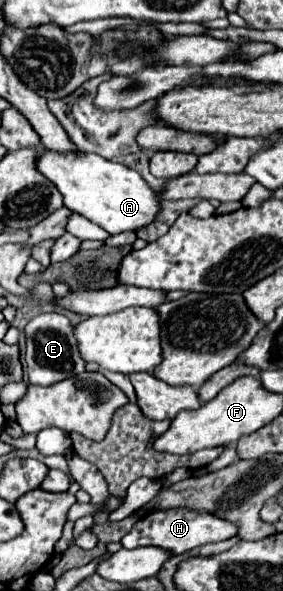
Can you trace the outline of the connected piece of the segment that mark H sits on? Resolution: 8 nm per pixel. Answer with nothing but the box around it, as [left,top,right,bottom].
[122,508,238,554]

